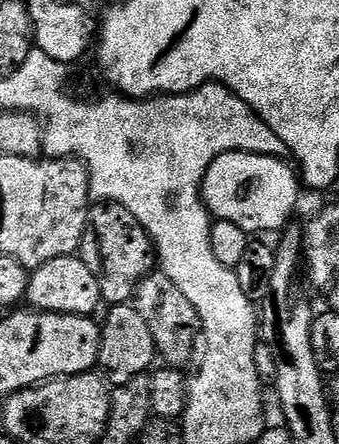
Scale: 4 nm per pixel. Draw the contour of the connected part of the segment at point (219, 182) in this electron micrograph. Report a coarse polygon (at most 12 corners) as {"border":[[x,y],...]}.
{"border":[[215,158],[201,187],[210,217],[280,233],[303,193],[284,159]]}

